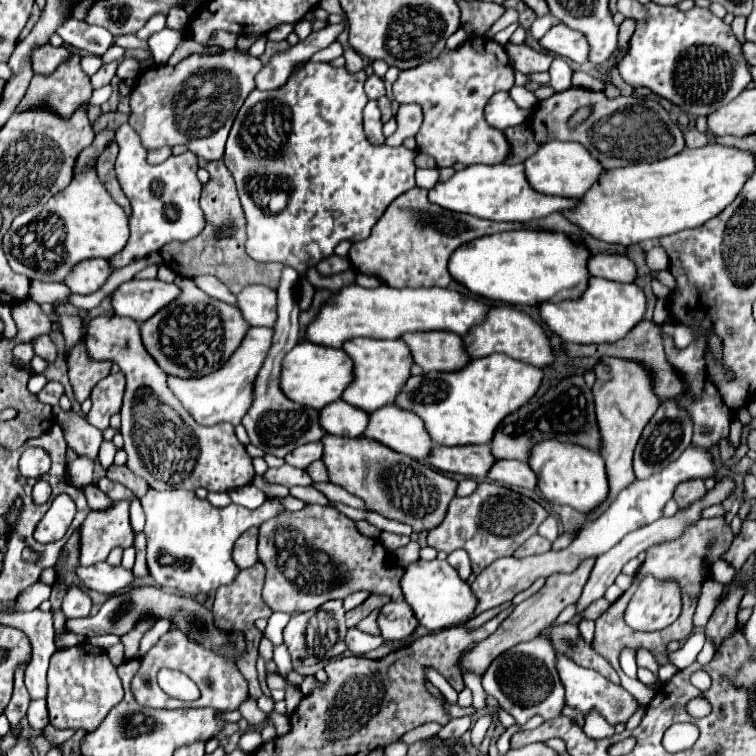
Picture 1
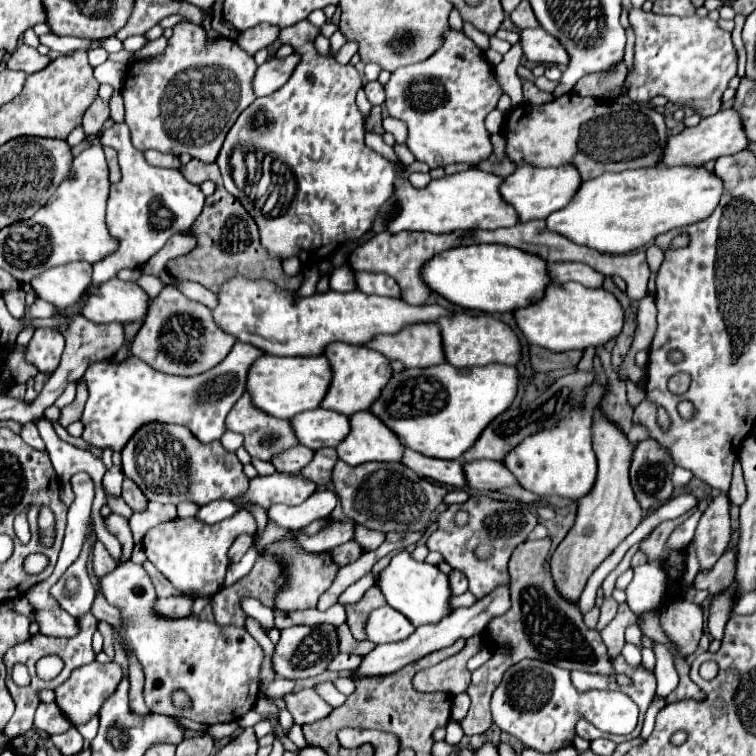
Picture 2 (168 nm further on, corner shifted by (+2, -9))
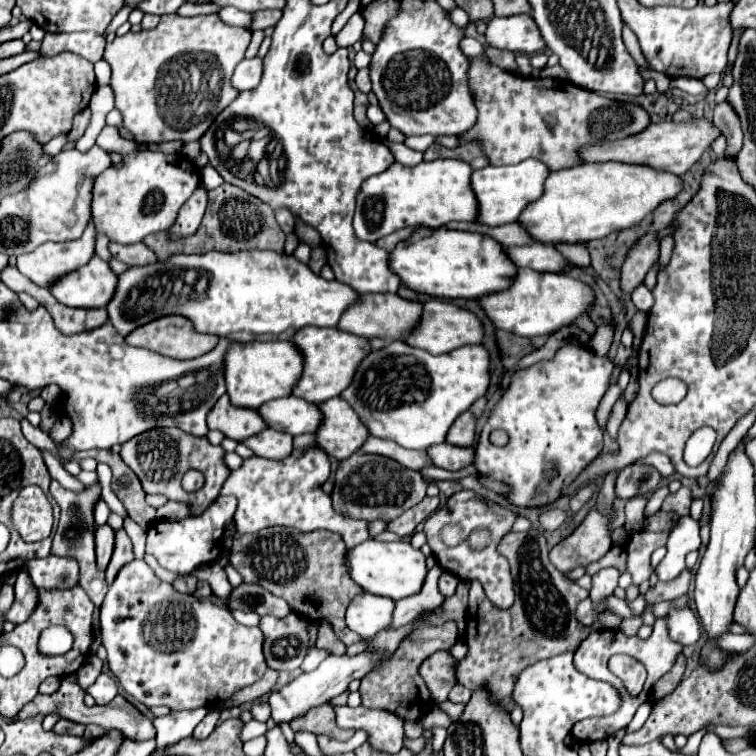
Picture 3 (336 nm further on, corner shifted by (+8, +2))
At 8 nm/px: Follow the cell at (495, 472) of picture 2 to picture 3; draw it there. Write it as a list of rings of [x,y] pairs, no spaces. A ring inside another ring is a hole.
[[[450,443],[432,445],[432,449],[426,451],[428,457],[432,457],[432,463],[436,467],[448,469],[448,471],[460,471],[468,465],[474,465],[476,453],[472,447],[456,447]]]

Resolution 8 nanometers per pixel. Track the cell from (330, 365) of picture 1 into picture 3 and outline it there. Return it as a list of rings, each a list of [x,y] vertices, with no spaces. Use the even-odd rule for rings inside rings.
[[[254,341],[254,343],[232,343],[226,353],[226,385],[230,401],[238,407],[260,409],[260,405],[290,397],[294,385],[304,371],[302,351],[292,341]]]

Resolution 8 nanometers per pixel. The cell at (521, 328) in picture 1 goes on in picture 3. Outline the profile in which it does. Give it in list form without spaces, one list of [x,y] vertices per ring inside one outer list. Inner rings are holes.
[[[430,299],[424,303],[422,321],[408,337],[408,345],[426,349],[434,355],[450,353],[450,351],[460,349],[464,345],[480,345],[482,341],[484,341],[484,325],[472,311],[462,309],[462,307],[448,303],[448,301],[436,301],[436,299]]]

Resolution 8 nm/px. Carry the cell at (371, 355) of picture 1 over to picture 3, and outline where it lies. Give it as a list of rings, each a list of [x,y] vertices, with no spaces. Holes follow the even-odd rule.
[[[304,327],[296,337],[292,339],[296,347],[302,349],[304,355],[304,373],[300,381],[296,383],[294,395],[300,399],[306,399],[310,403],[324,403],[332,397],[340,397],[344,389],[352,383],[352,377],[356,375],[360,363],[370,355],[370,343],[364,337],[356,337],[352,333],[340,331],[340,329],[322,329],[322,327]]]

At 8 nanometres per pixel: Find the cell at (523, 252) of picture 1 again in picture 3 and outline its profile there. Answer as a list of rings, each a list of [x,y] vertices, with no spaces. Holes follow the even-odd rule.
[[[450,229],[416,231],[408,241],[396,245],[388,261],[406,287],[444,299],[480,299],[488,293],[506,291],[518,273],[504,247],[492,237]]]

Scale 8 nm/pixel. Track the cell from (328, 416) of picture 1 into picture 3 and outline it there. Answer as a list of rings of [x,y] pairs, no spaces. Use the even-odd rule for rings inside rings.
[[[294,395],[286,399],[268,401],[268,405],[260,407],[260,415],[264,417],[264,421],[268,421],[272,429],[290,435],[316,433],[324,419],[324,413],[318,409],[318,405]]]

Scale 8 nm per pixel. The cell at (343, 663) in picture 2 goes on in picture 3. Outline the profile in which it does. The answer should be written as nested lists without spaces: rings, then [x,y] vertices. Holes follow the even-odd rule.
[[[314,647],[310,653],[308,653],[308,657],[304,659],[304,663],[302,663],[302,669],[304,671],[312,671],[312,669],[316,669],[326,657],[330,655],[330,651],[326,651],[326,649],[318,649],[318,647]]]

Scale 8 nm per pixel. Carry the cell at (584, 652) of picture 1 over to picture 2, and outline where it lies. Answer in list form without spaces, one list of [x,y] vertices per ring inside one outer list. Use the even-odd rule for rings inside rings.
[[[550,538],[542,540],[526,540],[512,552],[510,558],[510,576],[512,576],[512,606],[502,616],[490,620],[490,626],[482,632],[482,638],[488,646],[492,646],[492,658],[472,672],[472,684],[466,690],[472,698],[472,706],[464,720],[458,724],[462,726],[464,736],[484,734],[492,726],[490,714],[490,698],[494,688],[502,682],[506,668],[518,664],[524,658],[544,660],[554,666],[562,666],[566,670],[584,670],[584,672],[598,672],[610,674],[612,664],[606,654],[606,646],[602,644],[600,632],[586,628],[582,610],[578,604],[570,604],[556,588],[552,574],[544,568],[544,562],[550,554]]]

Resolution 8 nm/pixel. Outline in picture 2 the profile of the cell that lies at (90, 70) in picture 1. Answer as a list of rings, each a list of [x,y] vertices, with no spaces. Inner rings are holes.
[[[106,60],[104,64],[94,68],[94,76],[100,84],[110,84],[114,90],[120,90],[124,84],[124,78],[126,78],[126,66]]]

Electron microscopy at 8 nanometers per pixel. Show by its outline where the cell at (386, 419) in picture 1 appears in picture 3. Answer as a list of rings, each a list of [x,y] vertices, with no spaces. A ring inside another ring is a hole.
[[[336,397],[320,405],[320,409],[324,413],[322,429],[316,431],[320,447],[338,461],[344,461],[352,453],[360,451],[360,445],[366,443],[370,433],[364,427],[364,423],[360,423],[360,417],[348,405],[348,401]]]

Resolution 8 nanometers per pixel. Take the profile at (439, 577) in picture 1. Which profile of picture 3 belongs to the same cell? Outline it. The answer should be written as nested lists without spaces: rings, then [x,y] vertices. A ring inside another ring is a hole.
[[[368,539],[362,545],[354,547],[350,553],[346,553],[346,559],[350,563],[350,577],[366,593],[390,597],[394,601],[400,601],[404,597],[410,597],[410,595],[420,593],[422,591],[422,585],[424,585],[424,579],[428,575],[424,553],[420,549],[414,549],[406,541],[380,543],[380,541]]]

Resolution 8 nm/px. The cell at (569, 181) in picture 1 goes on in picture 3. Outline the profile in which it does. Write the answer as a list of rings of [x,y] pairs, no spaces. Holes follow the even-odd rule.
[[[528,159],[516,165],[506,165],[506,167],[484,167],[472,173],[472,189],[476,193],[480,213],[478,213],[478,223],[484,225],[504,225],[512,223],[520,217],[520,213],[532,203],[538,201],[544,195],[544,181],[548,179],[550,169],[536,159]]]

